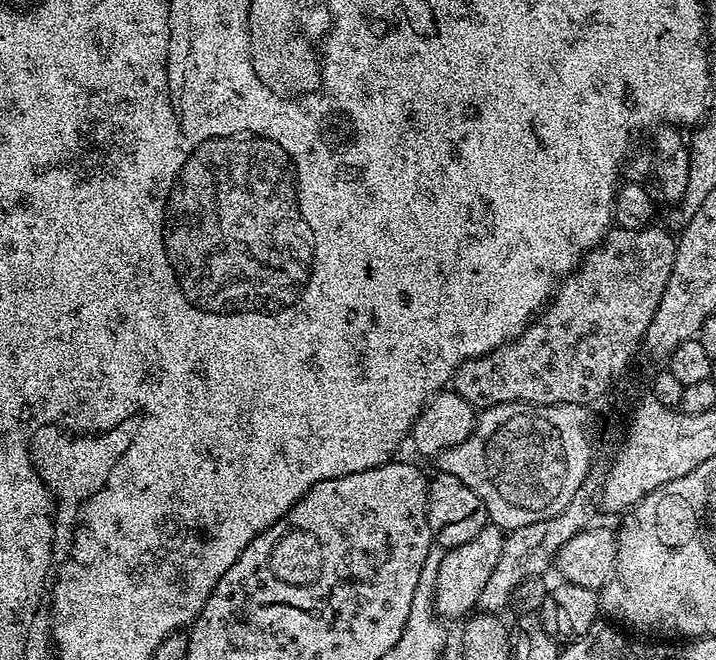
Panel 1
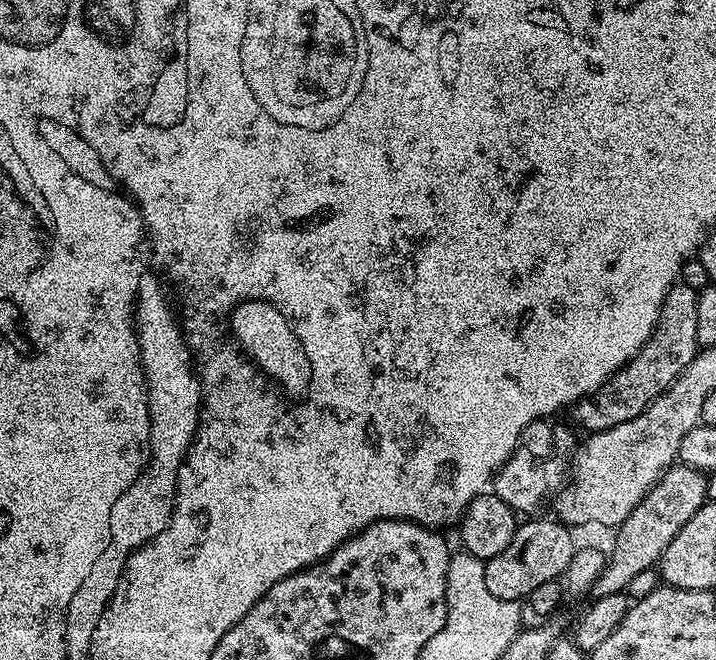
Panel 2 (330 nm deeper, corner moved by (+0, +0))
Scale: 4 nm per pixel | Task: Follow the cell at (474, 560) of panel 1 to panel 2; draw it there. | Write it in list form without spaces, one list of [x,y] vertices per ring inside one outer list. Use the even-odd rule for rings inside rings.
[[[536,518],[525,519],[528,521],[525,524],[523,521],[517,527],[510,546],[506,546],[506,550],[502,550],[502,554],[494,554],[494,558],[484,561],[486,590],[490,590],[490,594],[494,594],[494,598],[514,600],[517,602],[523,601],[530,594],[530,590],[534,590],[542,582],[550,582],[551,580],[563,577],[567,568],[570,566],[571,556],[574,555],[577,548],[572,545],[569,529],[555,519],[552,519],[553,521],[532,519]]]

